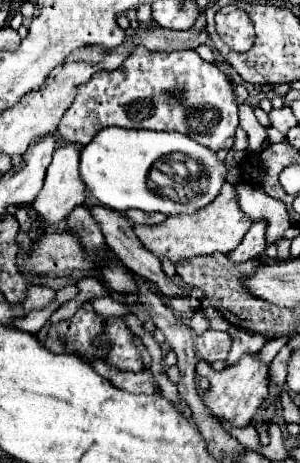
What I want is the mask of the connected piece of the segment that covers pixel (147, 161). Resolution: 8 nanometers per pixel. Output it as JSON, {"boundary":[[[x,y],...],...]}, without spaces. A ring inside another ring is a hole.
{"boundary":[[[107,126],[101,128],[89,144],[81,148],[81,164],[79,164],[79,174],[87,190],[107,208],[125,212],[129,208],[137,208],[143,212],[161,212],[167,216],[173,214],[191,214],[203,206],[207,206],[221,190],[225,182],[227,168],[223,162],[217,160],[215,152],[207,150],[193,138],[179,134],[179,132],[155,132],[155,130],[125,130],[117,126]],[[181,152],[187,156],[199,156],[201,166],[207,168],[207,190],[201,192],[201,196],[191,198],[189,202],[173,202],[165,196],[157,196],[147,188],[147,176],[153,166],[153,162],[161,156]]]}

